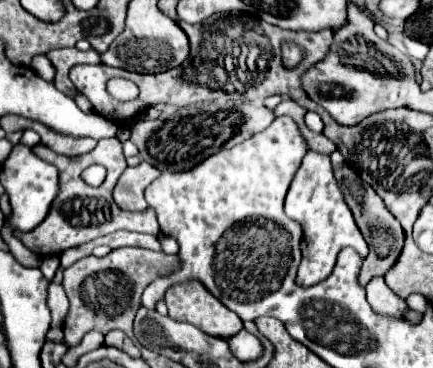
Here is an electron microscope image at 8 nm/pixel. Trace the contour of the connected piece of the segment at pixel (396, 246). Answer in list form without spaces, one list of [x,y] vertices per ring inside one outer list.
[[[332,156],[332,166],[334,166],[334,176],[338,180],[338,186],[344,194],[344,200],[350,206],[354,220],[356,220],[362,236],[366,238],[368,246],[370,246],[370,254],[366,256],[362,272],[360,272],[360,284],[366,286],[372,278],[384,276],[396,264],[396,260],[404,248],[404,230],[402,230],[400,222],[390,214],[390,210],[386,208],[382,198],[374,192],[374,188],[368,186],[368,190],[366,190],[358,172],[354,168],[350,168],[342,156]]]

